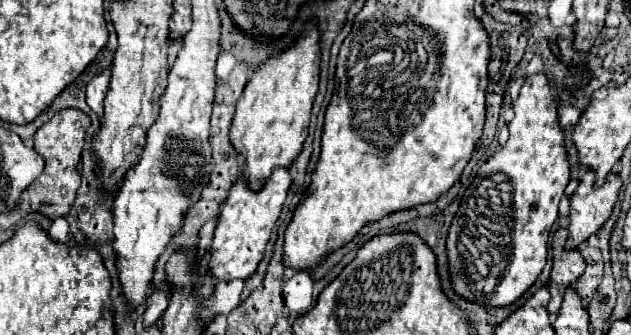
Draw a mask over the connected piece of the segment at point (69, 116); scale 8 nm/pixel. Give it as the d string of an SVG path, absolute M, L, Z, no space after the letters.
M62 109L62 111L56 111L54 117L36 131L34 149L44 157L46 167L40 173L40 177L20 195L20 201L16 205L20 215L26 215L30 211L40 211L56 219L70 211L76 199L76 193L80 189L80 173L76 165L82 159L88 127L90 127L90 117L86 113L82 113L80 109Z

